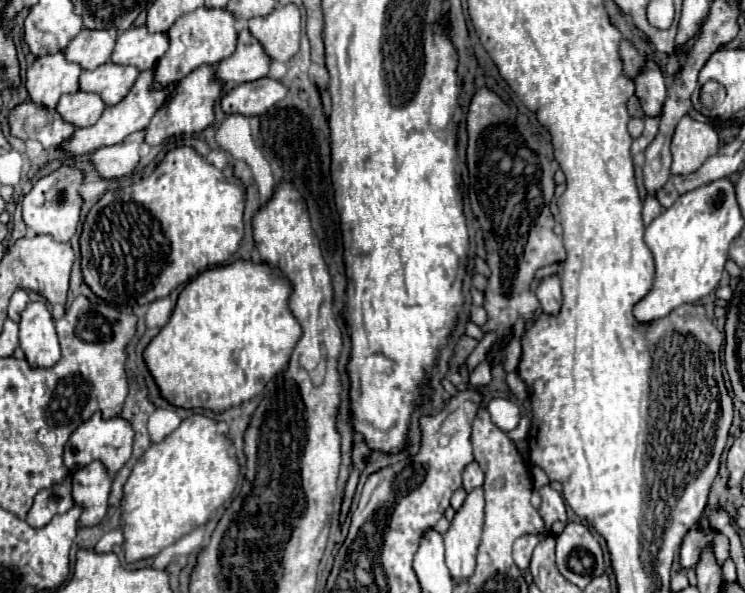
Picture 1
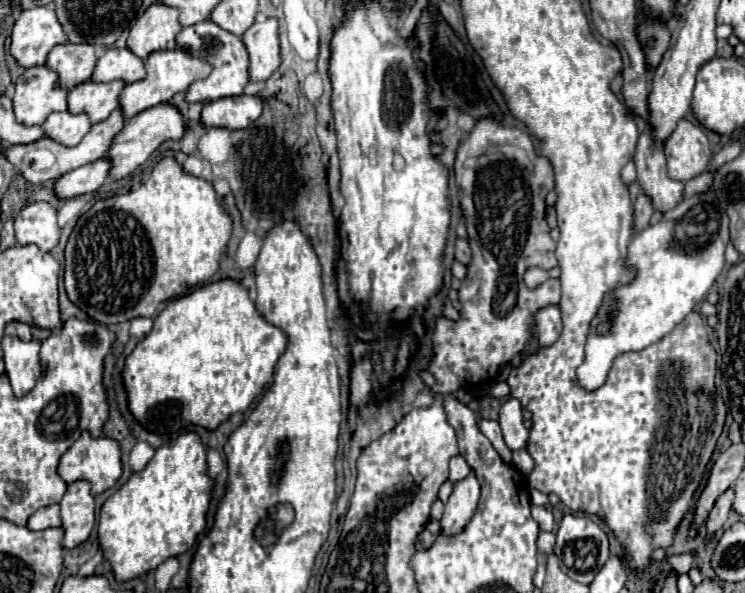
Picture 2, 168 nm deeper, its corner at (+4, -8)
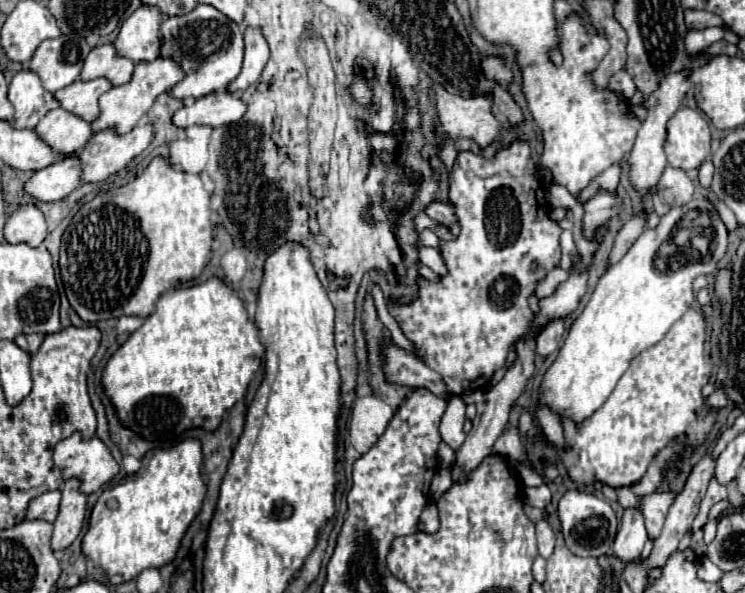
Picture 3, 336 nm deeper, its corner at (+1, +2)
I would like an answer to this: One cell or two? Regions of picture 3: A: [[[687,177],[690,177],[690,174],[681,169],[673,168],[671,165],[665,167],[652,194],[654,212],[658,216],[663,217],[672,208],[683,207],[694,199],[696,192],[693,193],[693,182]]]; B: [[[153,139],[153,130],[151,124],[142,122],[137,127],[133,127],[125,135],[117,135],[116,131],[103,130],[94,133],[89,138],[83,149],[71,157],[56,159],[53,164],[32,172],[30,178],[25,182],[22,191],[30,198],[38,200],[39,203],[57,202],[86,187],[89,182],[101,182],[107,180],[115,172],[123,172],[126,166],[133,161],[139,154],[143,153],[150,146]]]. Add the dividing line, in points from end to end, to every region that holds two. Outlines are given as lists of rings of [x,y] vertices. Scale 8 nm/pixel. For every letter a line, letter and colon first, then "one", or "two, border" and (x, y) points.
A: one
B: two, border (77, 154), (80, 165), (79, 177), (83, 186)

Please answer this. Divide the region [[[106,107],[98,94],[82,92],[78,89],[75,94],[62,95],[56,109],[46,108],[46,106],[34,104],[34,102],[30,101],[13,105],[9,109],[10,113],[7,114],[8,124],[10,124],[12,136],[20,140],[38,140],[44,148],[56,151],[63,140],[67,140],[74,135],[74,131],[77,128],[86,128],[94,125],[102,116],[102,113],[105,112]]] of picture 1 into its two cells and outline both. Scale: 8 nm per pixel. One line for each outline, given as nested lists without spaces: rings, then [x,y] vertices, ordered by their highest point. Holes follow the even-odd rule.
[[[78,89],[75,94],[62,95],[56,106],[56,112],[68,124],[76,128],[86,128],[100,119],[106,107],[98,94]]]
[[[21,102],[13,105],[9,111],[8,124],[12,136],[20,140],[38,140],[50,151],[56,151],[62,141],[71,138],[77,129],[62,120],[56,109],[34,102]]]

